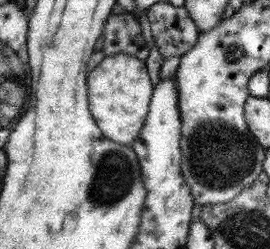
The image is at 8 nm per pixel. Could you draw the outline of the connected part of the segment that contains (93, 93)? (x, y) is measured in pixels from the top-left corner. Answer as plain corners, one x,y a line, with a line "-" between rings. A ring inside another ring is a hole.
125,53
105,56
87,77
87,85
91,113
104,137
124,146
134,144
146,125
153,96
154,87
152,79
148,77
146,65
140,58

